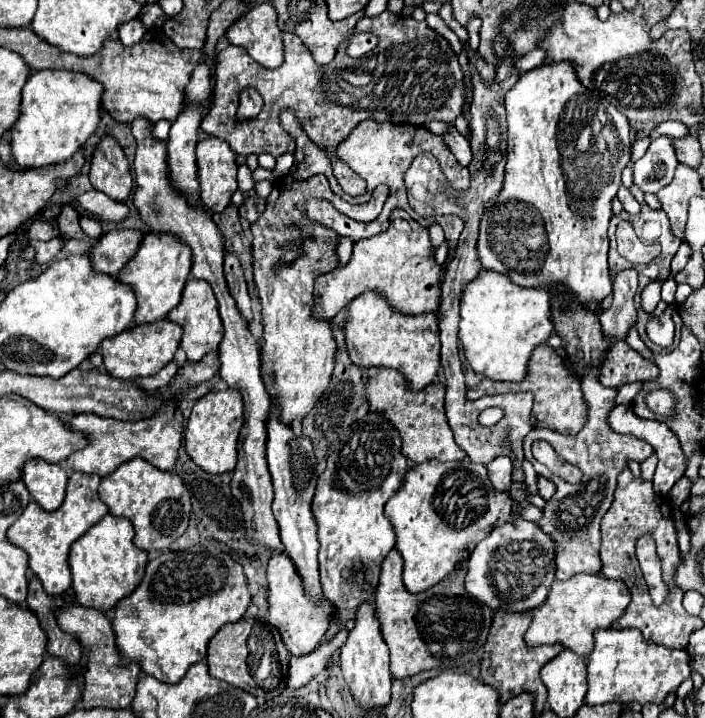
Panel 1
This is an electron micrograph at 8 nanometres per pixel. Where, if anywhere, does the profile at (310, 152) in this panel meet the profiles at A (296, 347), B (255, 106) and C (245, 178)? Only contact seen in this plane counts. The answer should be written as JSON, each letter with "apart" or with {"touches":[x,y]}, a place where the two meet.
{"A":{"touches":[312,176]},"B":"apart","C":"apart"}

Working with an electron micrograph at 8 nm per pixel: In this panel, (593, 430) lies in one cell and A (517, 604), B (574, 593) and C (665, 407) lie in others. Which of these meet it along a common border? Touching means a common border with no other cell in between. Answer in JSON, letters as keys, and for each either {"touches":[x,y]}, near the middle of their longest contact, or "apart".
{"A":{"touches":[553,546]},"B":{"touches":[577,574]},"C":"apart"}

